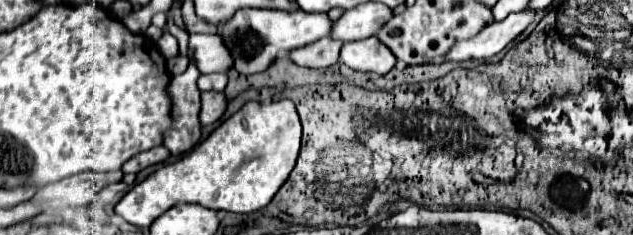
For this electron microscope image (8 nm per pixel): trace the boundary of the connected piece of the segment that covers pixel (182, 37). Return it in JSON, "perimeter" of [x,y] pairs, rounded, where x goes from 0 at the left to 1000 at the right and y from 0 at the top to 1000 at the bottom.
{"perimeter":[[[265,72],[262,98],[264,132],[270,140],[275,157],[278,157],[283,191],[283,230],[295,238],[297,230],[297,174],[299,145],[292,123],[283,119],[275,89]]]}

